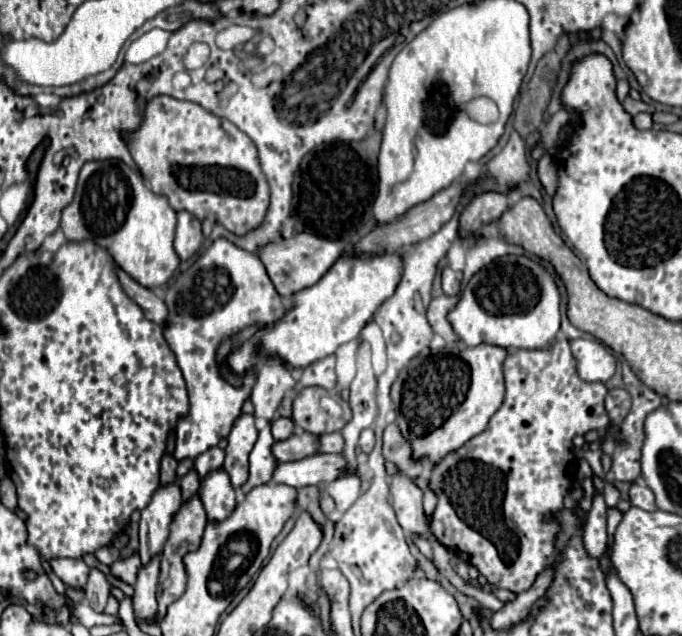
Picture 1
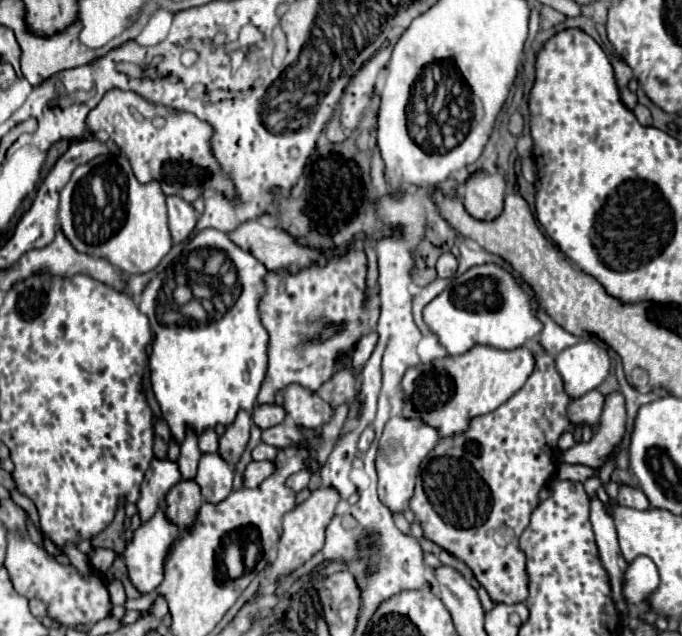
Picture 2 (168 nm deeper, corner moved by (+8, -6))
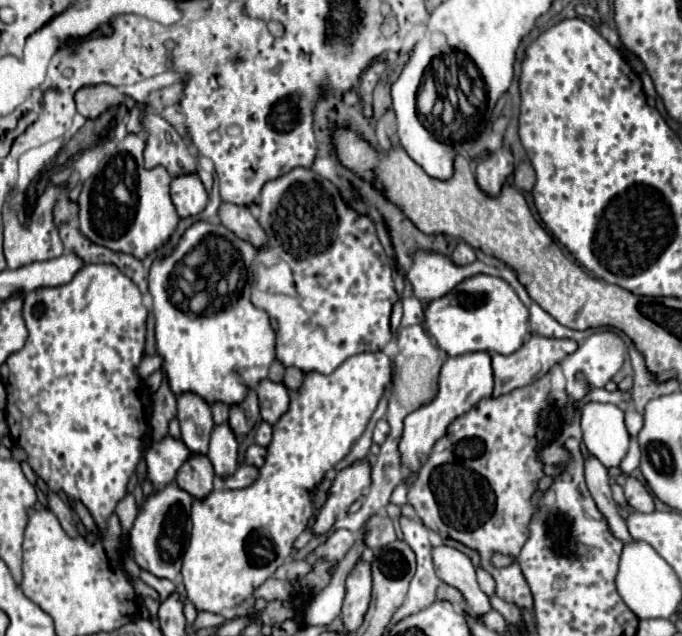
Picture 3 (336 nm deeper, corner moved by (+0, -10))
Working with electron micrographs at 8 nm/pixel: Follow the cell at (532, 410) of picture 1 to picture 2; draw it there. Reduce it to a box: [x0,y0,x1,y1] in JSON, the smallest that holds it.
[410,353,574,603]

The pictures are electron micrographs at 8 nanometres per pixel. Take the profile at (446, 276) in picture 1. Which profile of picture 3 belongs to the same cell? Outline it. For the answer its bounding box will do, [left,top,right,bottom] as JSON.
[452,241,476,265]

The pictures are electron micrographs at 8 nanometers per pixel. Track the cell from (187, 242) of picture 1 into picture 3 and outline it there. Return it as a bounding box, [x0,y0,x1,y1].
[170,175,208,219]

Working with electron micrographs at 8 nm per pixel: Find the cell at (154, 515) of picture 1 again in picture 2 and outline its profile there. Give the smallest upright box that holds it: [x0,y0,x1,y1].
[138,459,180,521]

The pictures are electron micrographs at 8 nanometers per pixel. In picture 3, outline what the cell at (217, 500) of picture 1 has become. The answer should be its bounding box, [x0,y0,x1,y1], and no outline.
[208,425,238,479]

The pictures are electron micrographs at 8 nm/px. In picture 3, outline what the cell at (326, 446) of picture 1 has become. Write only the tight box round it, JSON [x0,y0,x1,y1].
[256,423,272,447]

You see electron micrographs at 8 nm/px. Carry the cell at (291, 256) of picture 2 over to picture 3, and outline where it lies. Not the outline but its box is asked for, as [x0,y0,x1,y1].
[220,203,268,249]

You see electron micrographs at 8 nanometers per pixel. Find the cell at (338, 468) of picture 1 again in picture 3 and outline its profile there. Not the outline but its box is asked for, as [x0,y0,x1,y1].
[224,465,260,489]

